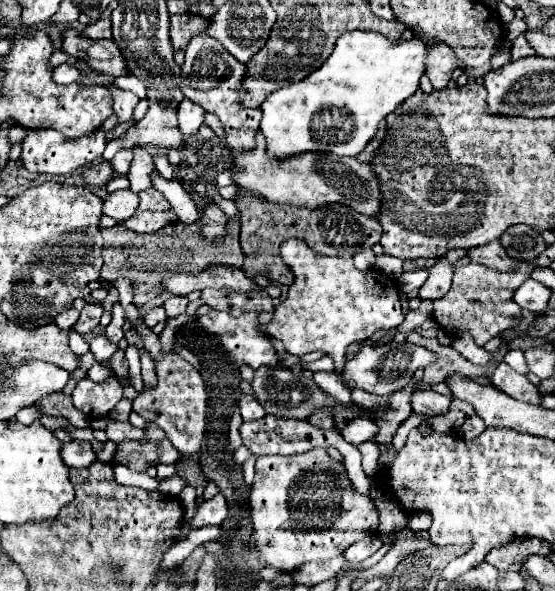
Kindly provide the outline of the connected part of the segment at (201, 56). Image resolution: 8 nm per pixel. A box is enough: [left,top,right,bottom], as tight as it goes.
[180,34,262,152]

